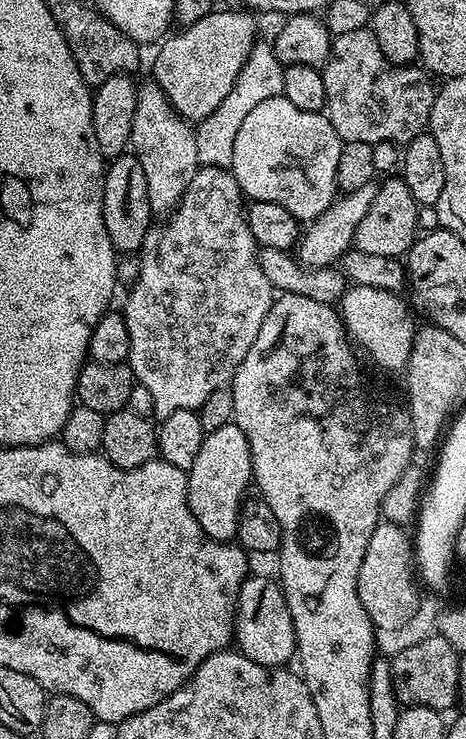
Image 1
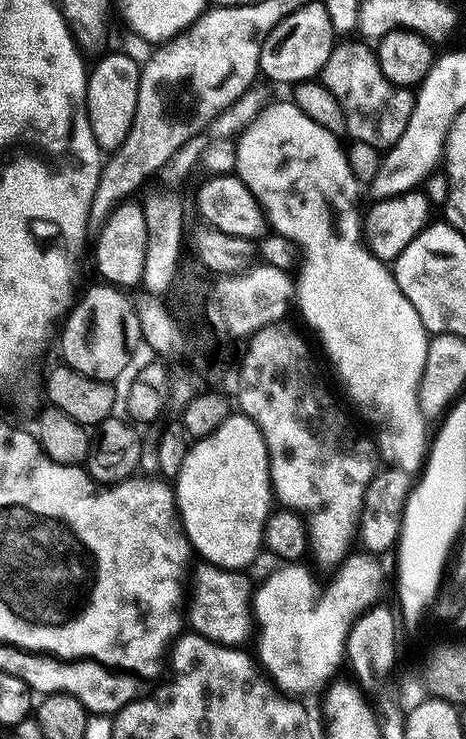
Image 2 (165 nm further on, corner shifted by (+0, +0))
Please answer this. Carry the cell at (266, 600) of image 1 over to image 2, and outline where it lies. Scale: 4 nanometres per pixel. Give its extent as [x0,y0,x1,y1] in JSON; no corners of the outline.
[186,563,254,645]

